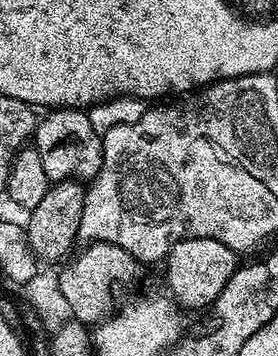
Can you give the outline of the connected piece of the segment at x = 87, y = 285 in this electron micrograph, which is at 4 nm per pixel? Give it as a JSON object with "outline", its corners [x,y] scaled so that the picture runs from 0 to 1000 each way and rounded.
{"outline":[[[317,683],[295,694],[212,753],[209,775],[263,899],[306,913],[342,913],[421,871],[417,815],[468,803],[500,778],[511,742],[424,688]]]}

